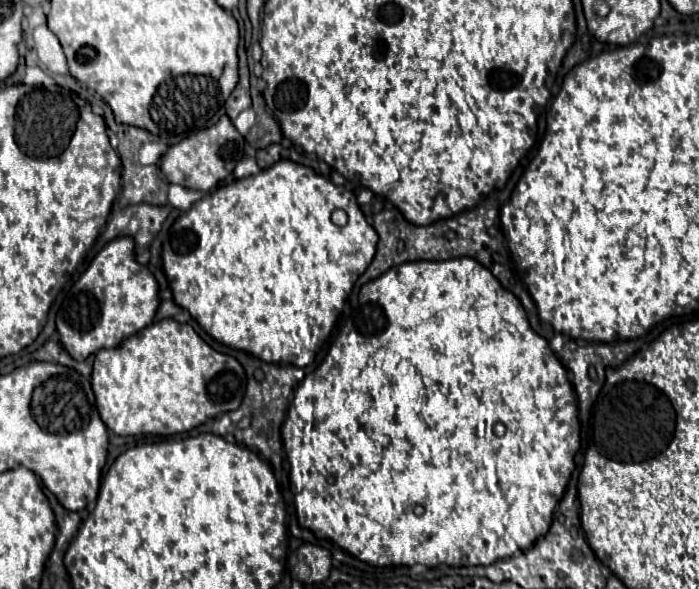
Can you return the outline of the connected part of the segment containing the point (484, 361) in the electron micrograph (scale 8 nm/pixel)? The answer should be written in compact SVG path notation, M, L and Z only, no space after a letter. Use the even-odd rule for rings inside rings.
M470 257L402 263L368 281L360 289L358 299L360 311L354 323L342 327L320 367L300 381L282 427L299 525L312 529L320 539L332 539L360 561L378 567L416 563L426 567L436 567L440 563L450 567L492 565L502 557L514 555L516 549L530 549L532 543L542 539L550 529L552 511L564 495L574 469L572 455L580 447L580 423L576 393L568 381L566 369L558 357L550 355L546 339L530 329L522 303L514 293L506 291L484 265ZM494 423L504 423L506 435L496 437L492 431Z

